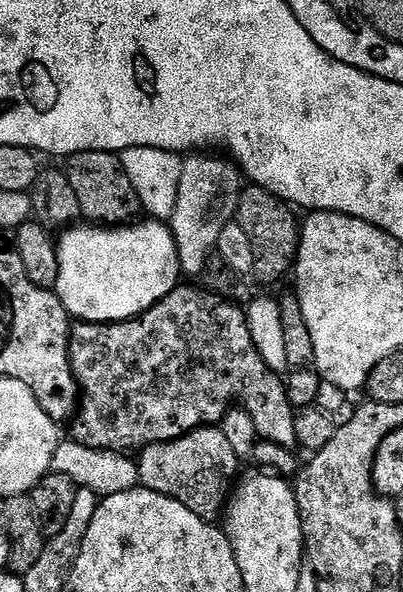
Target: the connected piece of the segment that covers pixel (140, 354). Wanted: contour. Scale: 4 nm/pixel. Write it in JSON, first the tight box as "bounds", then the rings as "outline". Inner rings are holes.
{"bounds":[68,286,297,453],"outline":[[[177,286],[150,310],[133,320],[117,324],[76,322],[68,334],[68,353],[79,392],[78,411],[71,421],[71,439],[94,450],[135,453],[151,444],[182,438],[196,428],[219,425],[229,408],[239,406],[254,418],[261,440],[295,449],[297,409],[287,397],[285,381],[262,362],[250,338],[247,311],[239,303],[225,300],[203,286]]]}

